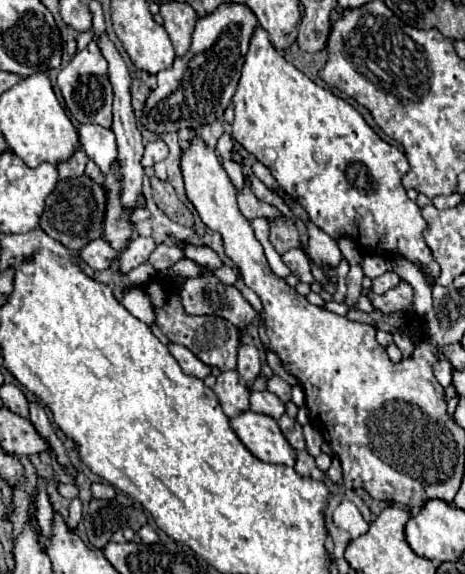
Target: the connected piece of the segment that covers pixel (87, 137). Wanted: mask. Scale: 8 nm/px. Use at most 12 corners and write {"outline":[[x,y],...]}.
{"outline":[[78,128],[80,144],[106,176],[116,162],[112,130]]}

